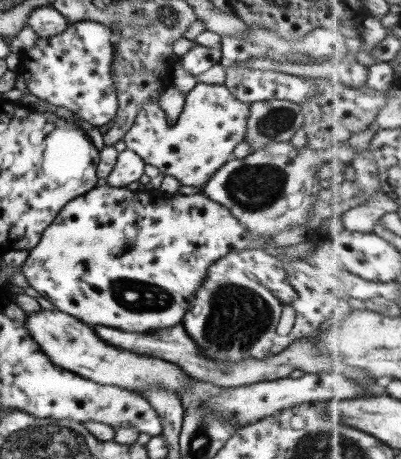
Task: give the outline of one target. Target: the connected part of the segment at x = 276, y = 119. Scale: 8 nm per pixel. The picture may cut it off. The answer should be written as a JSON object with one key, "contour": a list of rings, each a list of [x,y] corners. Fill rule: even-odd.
{"contour":[[[272,99],[250,104],[244,140],[256,152],[273,142],[289,142],[304,125],[302,105],[287,100]]]}

